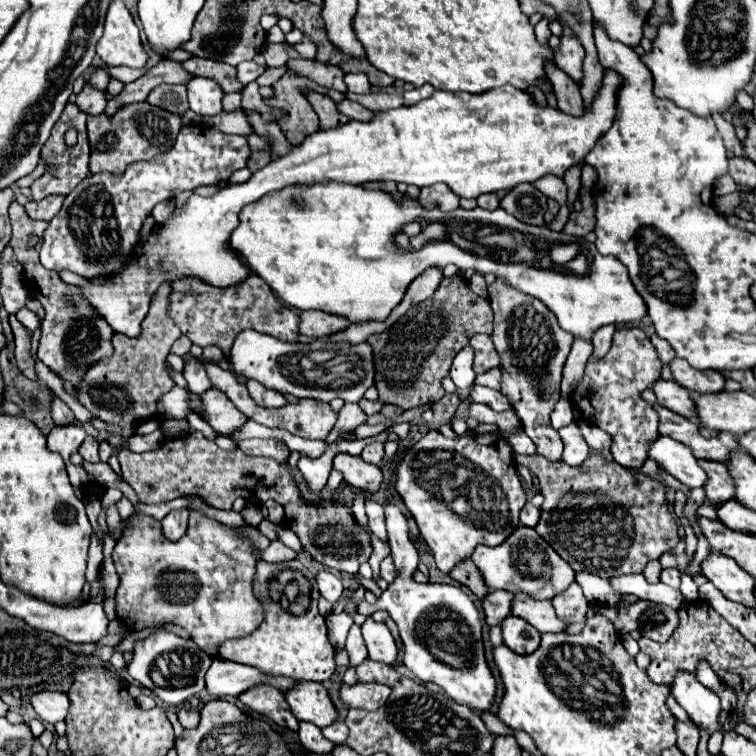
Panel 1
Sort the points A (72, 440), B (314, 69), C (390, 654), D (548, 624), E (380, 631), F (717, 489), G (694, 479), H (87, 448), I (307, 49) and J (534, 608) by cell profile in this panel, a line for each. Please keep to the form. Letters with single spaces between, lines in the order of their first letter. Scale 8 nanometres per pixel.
A
B
C E
D J
F
G
H
I

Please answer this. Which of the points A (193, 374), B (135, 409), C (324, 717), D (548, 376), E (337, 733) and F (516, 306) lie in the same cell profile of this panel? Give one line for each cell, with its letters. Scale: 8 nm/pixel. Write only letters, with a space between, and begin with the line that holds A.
A
B
C
D F
E

